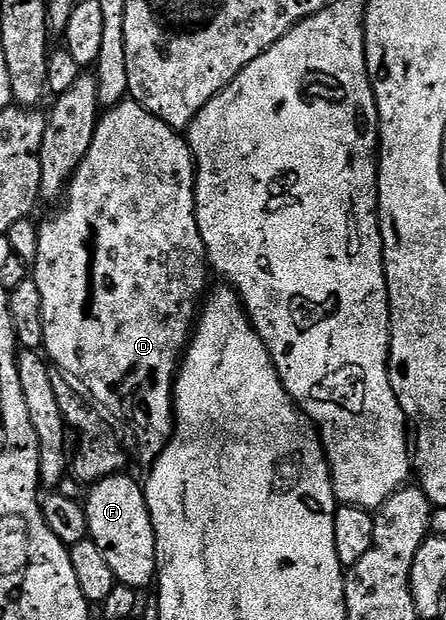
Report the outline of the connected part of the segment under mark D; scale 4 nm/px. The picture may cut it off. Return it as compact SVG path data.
M125 98L121 104L115 104L101 115L94 142L90 142L90 150L86 153L86 158L82 158L82 166L78 166L60 206L45 224L39 225L38 258L34 261L34 278L38 282L38 291L42 293L43 351L55 367L79 382L83 391L105 413L113 412L132 431L132 436L140 447L141 458L145 462L151 462L163 454L164 447L172 438L172 387L176 385L176 370L196 327L198 313L209 287L208 251L204 248L196 221L196 161L192 159L192 150L188 147L187 139L177 129L166 126L162 118L154 118L154 114L150 114L150 110L146 110L136 100Z

